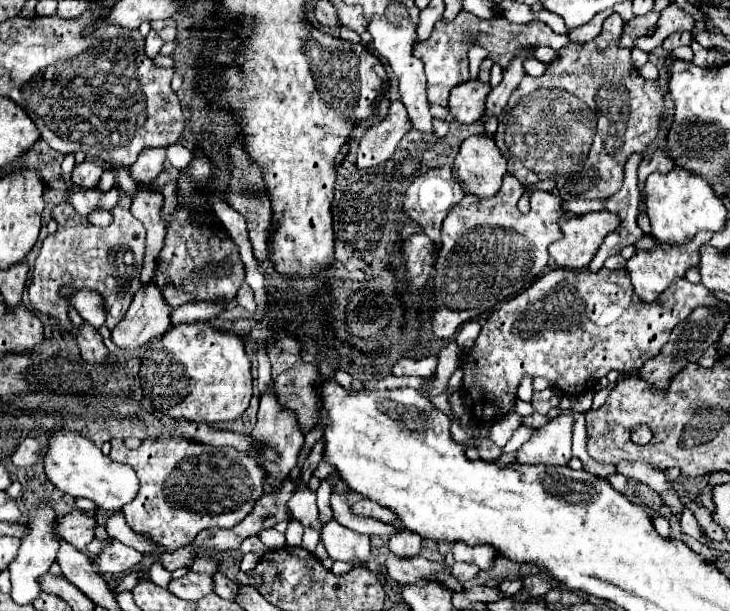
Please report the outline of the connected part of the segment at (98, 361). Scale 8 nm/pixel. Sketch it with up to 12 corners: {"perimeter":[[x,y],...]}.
{"perimeter":[[85,323],[77,331],[81,357],[105,365],[107,349],[99,331]]}

